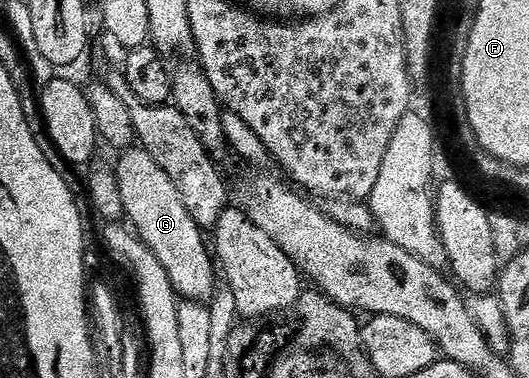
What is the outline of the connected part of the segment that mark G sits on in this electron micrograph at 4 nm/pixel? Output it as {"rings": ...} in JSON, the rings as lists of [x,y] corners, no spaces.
{"rings":[[[131,149],[121,152],[122,159],[116,166],[122,209],[129,226],[133,228],[139,239],[156,253],[156,261],[164,265],[164,273],[168,273],[168,281],[172,281],[174,290],[186,301],[206,301],[211,298],[216,288],[216,259],[208,246],[203,228],[192,221],[188,209],[184,209],[184,201],[180,201],[180,192],[168,173],[152,161],[147,151]]]}

